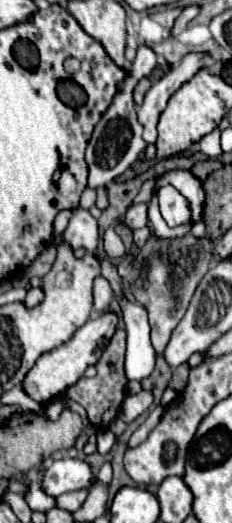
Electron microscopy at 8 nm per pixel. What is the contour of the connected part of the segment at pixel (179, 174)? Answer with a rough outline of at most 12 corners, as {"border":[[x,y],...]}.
{"border":[[169,170],[156,186],[171,184],[191,204],[193,222],[203,217],[203,184],[187,170]]}

